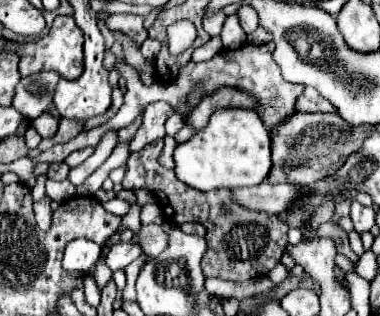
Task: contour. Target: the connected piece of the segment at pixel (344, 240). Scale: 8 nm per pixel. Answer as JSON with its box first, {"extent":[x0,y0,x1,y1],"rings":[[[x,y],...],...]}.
{"extent":[318,223,360,261],"rings":[[[324,223],[320,225],[318,229],[318,237],[332,237],[336,241],[336,247],[338,247],[338,253],[342,253],[344,257],[348,257],[350,261],[358,261],[360,257],[354,255],[354,251],[350,249],[350,243],[348,243],[348,233],[340,227],[340,225],[334,225],[334,223]]]}

